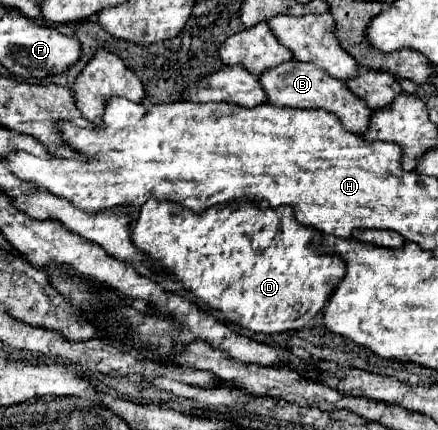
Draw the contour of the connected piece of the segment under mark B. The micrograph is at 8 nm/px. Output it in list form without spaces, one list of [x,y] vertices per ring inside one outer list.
[[[284,62],[278,68],[272,68],[260,76],[260,82],[268,94],[268,102],[274,106],[290,106],[290,108],[322,108],[340,118],[340,122],[354,134],[364,134],[370,116],[374,110],[368,108],[364,100],[360,100],[350,88],[342,82],[326,74],[322,68],[316,68],[314,64],[304,64],[304,62]]]

